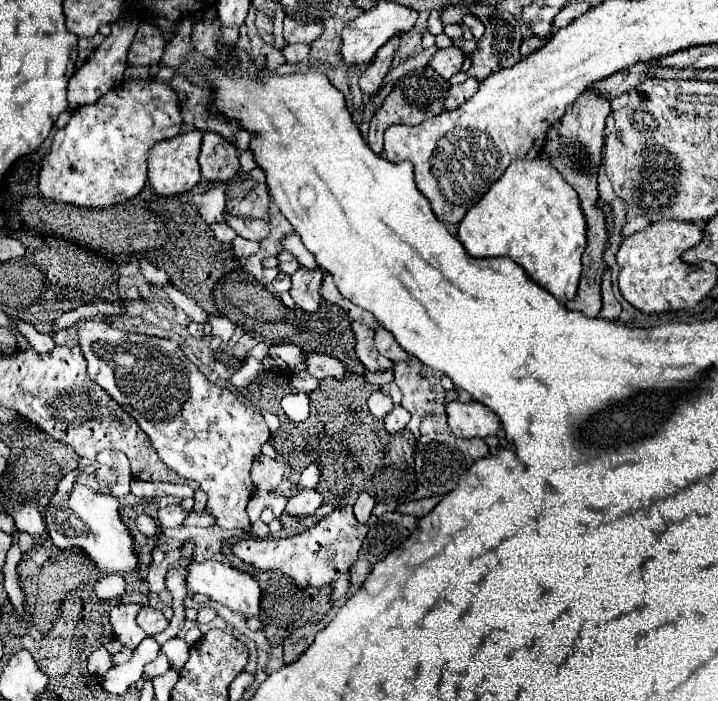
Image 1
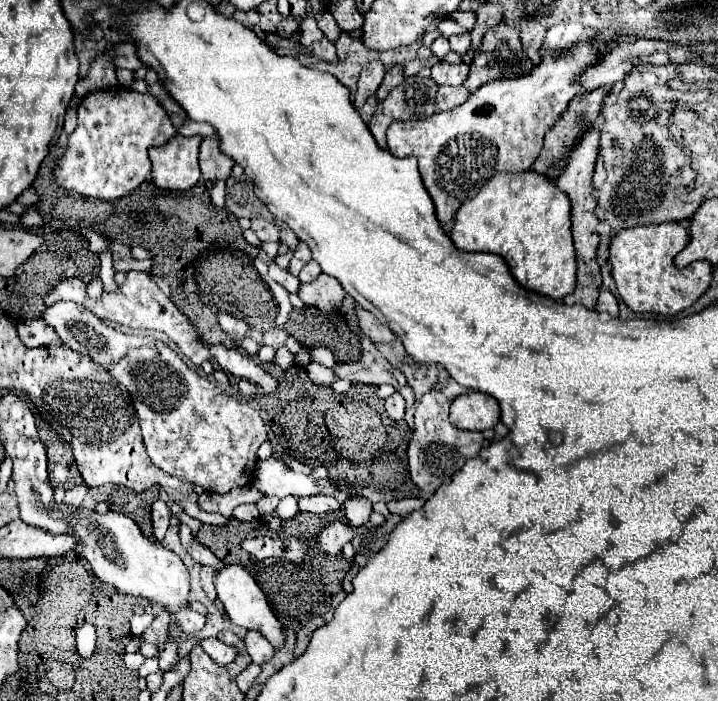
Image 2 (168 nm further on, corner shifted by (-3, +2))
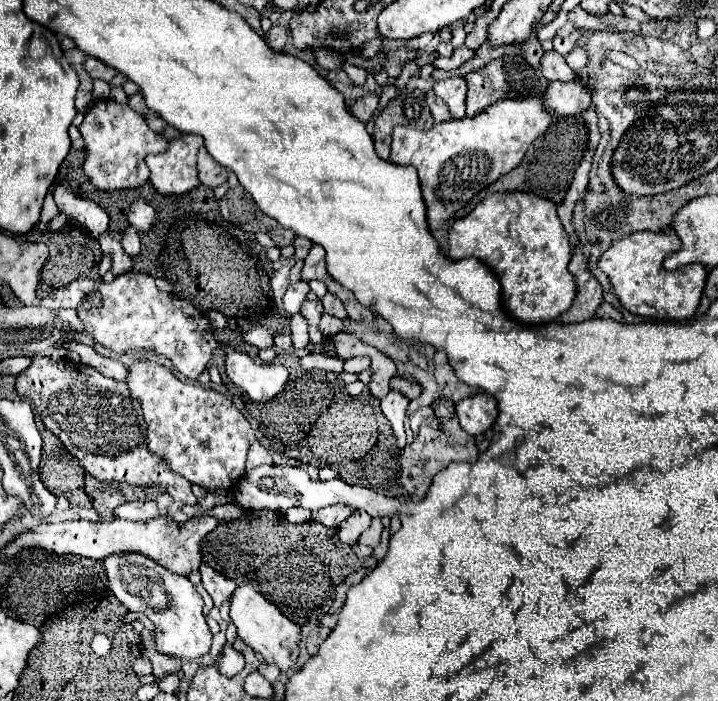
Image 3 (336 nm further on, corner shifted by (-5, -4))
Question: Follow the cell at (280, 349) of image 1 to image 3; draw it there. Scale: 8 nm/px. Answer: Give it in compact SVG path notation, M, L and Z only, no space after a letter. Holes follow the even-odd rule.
M366 356L350 358L350 360L346 360L346 366L344 366L346 372L356 372L356 374L360 374L360 372L364 372L368 368L370 368L370 360Z

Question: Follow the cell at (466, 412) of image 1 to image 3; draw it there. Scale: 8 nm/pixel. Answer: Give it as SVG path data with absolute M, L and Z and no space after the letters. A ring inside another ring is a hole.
M476 394L456 404L456 416L460 426L468 434L476 436L494 426L498 416L498 402L490 394Z

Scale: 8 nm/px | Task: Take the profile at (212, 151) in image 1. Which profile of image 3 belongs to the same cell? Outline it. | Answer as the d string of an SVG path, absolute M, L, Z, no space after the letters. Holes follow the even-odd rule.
M206 148L198 150L198 180L200 184L208 186L208 188L216 188L220 184L226 182L228 170L224 166L220 166L218 162L214 162L210 158L210 154L206 152Z

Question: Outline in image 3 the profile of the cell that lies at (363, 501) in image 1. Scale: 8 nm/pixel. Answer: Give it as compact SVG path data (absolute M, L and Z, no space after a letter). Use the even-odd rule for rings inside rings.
M354 510L352 516L348 520L342 522L342 526L338 528L338 538L344 544L356 544L358 536L370 526L370 514L364 510Z

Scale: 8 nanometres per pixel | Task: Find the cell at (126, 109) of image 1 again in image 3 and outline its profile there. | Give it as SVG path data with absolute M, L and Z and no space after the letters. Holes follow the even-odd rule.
M114 100L94 102L84 116L80 126L82 138L86 142L86 162L84 174L90 182L100 190L116 190L116 188L138 188L148 180L148 166L144 162L146 154L164 152L168 146L166 138L148 130L144 118L136 114L128 104L118 104Z

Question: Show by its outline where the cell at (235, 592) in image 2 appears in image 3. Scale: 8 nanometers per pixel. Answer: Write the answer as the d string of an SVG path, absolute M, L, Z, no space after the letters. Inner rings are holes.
M240 586L236 588L232 600L230 600L230 618L238 628L238 636L252 646L254 652L262 656L264 662L278 666L282 672L288 672L294 668L298 656L300 656L300 626L290 622L272 602L268 602L262 594L258 594L252 586Z

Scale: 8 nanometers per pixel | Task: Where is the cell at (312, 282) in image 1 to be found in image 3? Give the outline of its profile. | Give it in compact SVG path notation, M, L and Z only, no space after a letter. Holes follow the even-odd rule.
M326 294L326 296L322 298L322 304L324 304L324 310L326 310L328 314L334 314L334 316L338 316L338 318L348 318L348 314L346 314L346 310L344 310L344 304L342 304L336 296Z

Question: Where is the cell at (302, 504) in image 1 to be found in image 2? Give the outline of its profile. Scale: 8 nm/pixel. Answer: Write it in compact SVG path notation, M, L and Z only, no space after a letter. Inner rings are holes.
M304 496L304 498L298 498L298 510L300 512L312 512L312 514L326 514L326 512L332 512L332 510L338 510L340 508L340 502L332 496Z

